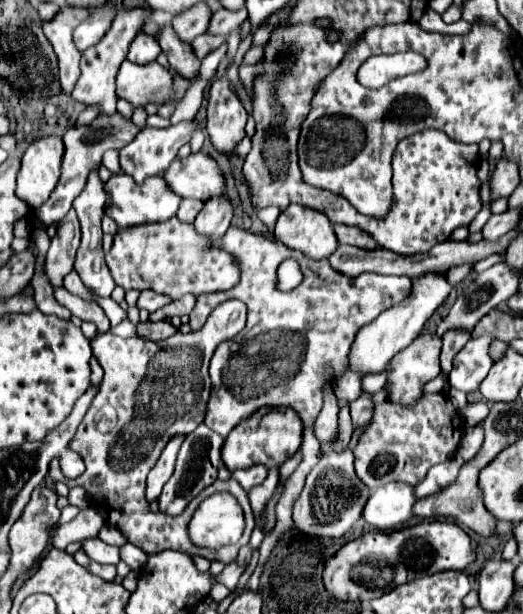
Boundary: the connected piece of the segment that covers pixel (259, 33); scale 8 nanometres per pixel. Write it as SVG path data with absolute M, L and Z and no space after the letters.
M278 23L275 25L259 27L253 34L252 46L259 46L267 42L271 32L277 27L279 27L281 24L285 25L285 23Z

